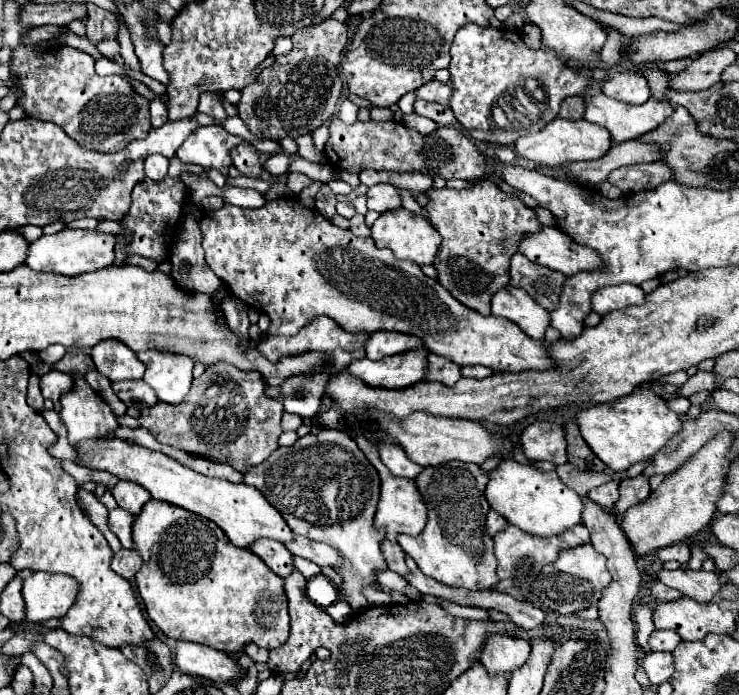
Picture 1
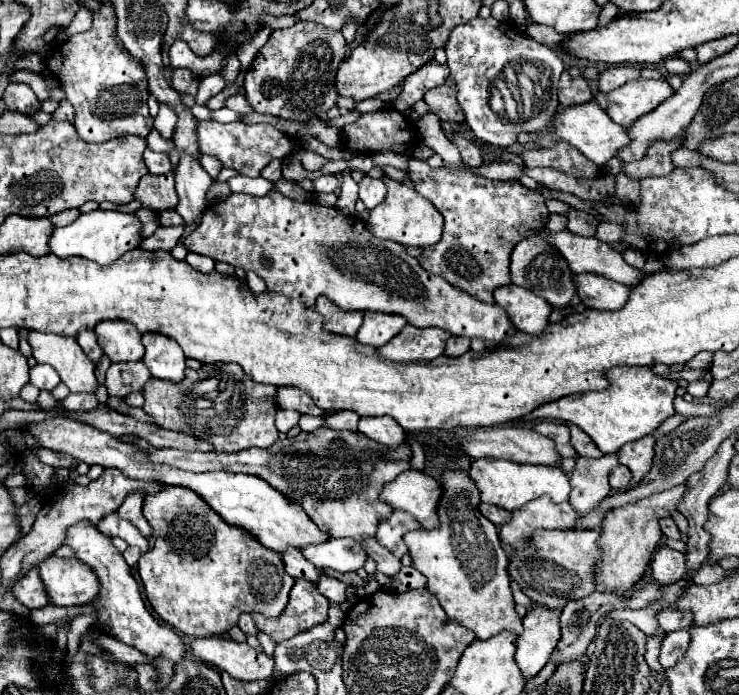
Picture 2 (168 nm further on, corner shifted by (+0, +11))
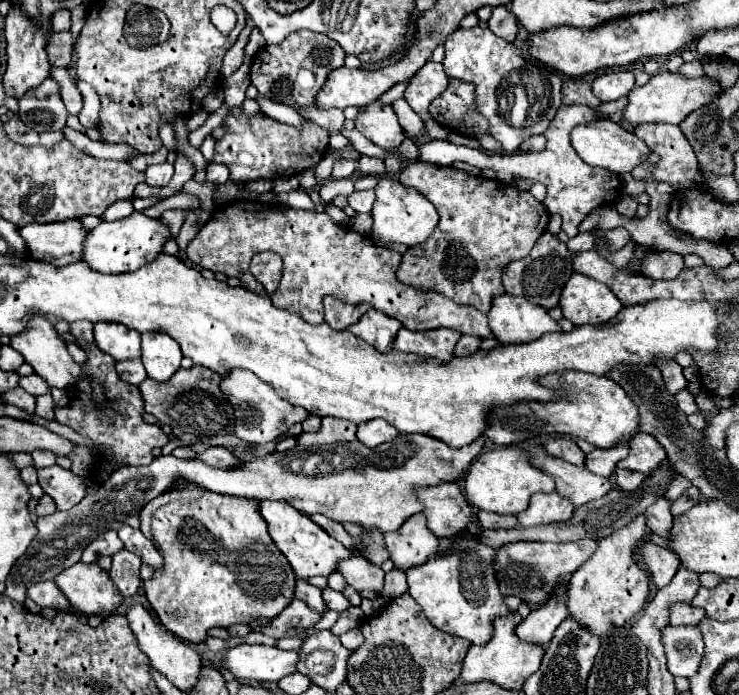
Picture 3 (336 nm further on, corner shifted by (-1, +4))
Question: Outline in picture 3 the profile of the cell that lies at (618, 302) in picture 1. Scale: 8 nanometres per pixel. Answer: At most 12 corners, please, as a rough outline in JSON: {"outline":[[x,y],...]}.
{"outline":[[573,273],[559,307],[573,325],[605,325],[623,305],[603,283]]}

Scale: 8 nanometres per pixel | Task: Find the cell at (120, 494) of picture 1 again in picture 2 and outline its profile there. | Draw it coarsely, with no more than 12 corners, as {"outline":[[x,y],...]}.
{"outline":[[128,492],[118,514],[130,520],[144,536],[152,528],[142,514],[144,492]]}

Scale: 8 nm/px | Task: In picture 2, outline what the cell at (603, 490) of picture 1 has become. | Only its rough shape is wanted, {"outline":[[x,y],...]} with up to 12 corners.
{"outline":[[622,464],[610,472],[608,484],[614,490],[628,488],[632,474]]}

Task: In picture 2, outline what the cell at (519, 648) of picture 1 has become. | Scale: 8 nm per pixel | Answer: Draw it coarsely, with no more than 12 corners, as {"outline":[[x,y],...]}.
{"outline":[[444,470],[412,566],[478,640],[518,634],[508,558],[480,490]]}

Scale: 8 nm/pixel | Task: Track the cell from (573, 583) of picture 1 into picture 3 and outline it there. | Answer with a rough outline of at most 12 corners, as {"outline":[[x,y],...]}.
{"outline":[[507,543],[493,571],[501,595],[547,601],[557,577],[597,549],[577,543]]}

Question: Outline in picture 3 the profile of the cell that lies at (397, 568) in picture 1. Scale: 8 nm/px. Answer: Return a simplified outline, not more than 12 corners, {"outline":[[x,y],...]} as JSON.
{"outline":[[423,513],[385,533],[391,561],[401,571],[439,551]]}

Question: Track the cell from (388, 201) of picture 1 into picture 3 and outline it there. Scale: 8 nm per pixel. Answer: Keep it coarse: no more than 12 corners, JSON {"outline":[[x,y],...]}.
{"outline":[[355,191],[349,205],[355,213],[371,213],[373,191]]}

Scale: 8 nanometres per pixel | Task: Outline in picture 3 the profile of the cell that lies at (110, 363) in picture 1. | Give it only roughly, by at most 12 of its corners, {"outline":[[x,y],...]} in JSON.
{"outline":[[95,323],[95,341],[115,361],[141,355],[141,335]]}

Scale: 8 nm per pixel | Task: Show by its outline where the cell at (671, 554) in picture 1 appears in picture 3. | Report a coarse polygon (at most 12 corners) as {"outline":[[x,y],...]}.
{"outline":[[665,495],[647,507],[647,527],[669,537],[673,515]]}

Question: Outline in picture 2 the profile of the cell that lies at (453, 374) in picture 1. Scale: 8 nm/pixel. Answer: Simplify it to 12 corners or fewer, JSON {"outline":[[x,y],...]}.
{"outline":[[450,338],[444,356],[456,358],[470,350],[468,338]]}

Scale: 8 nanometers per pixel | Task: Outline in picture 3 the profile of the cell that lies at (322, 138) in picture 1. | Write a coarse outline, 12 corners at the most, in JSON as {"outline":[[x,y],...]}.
{"outline":[[357,129],[341,130],[361,153],[385,159],[385,149],[373,145]]}

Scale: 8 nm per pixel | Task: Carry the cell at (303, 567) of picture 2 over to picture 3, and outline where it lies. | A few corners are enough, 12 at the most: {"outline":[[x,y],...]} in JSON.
{"outline":[[297,579],[295,597],[309,603],[315,611],[325,613],[327,607],[321,589]]}

